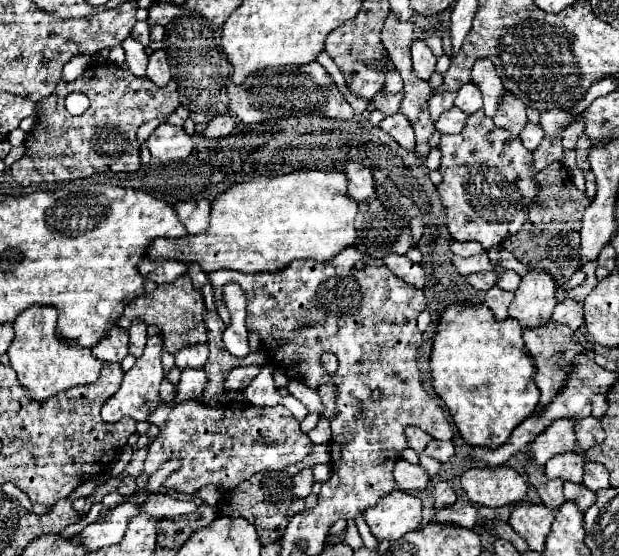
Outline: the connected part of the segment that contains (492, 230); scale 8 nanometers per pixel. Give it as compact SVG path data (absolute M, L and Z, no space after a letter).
M483 110L469 116L467 126L461 134L441 136L439 150L443 154L439 168L443 182L437 186L437 192L447 214L447 228L451 238L459 242L475 240L481 242L483 248L491 248L517 234L525 224L529 208L537 202L537 194L541 190L533 172L533 152L529 152L517 138L503 140L503 128L495 126L495 122L485 116Z

